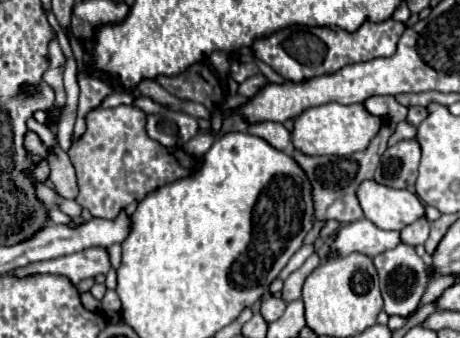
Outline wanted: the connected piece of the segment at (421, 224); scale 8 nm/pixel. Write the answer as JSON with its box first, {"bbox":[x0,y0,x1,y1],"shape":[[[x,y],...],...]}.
{"bbox":[400,217,430,247],"shape":[[[420,217],[416,223],[410,223],[408,227],[404,227],[400,231],[402,241],[408,243],[408,245],[414,245],[414,247],[424,243],[428,239],[428,235],[430,235],[430,223],[428,223],[426,217]]]}

